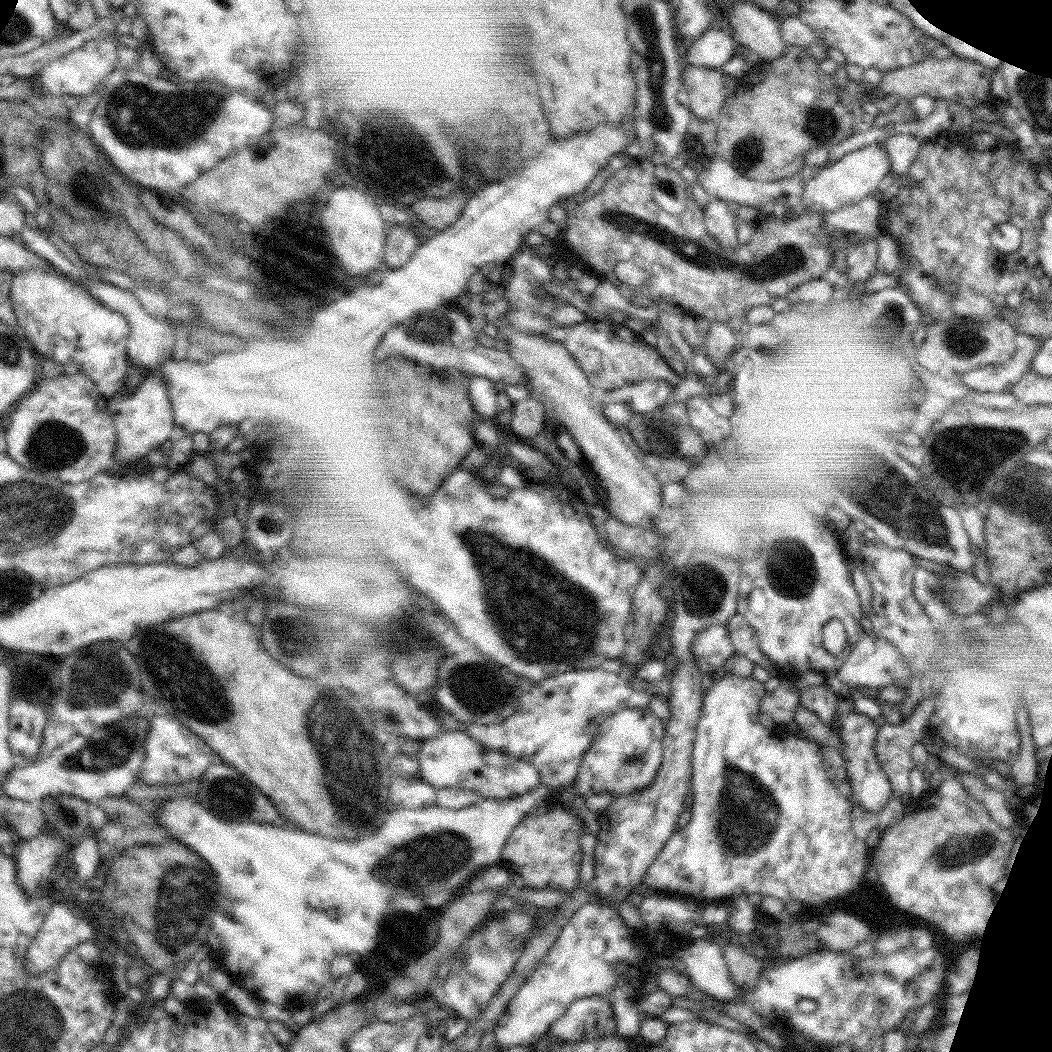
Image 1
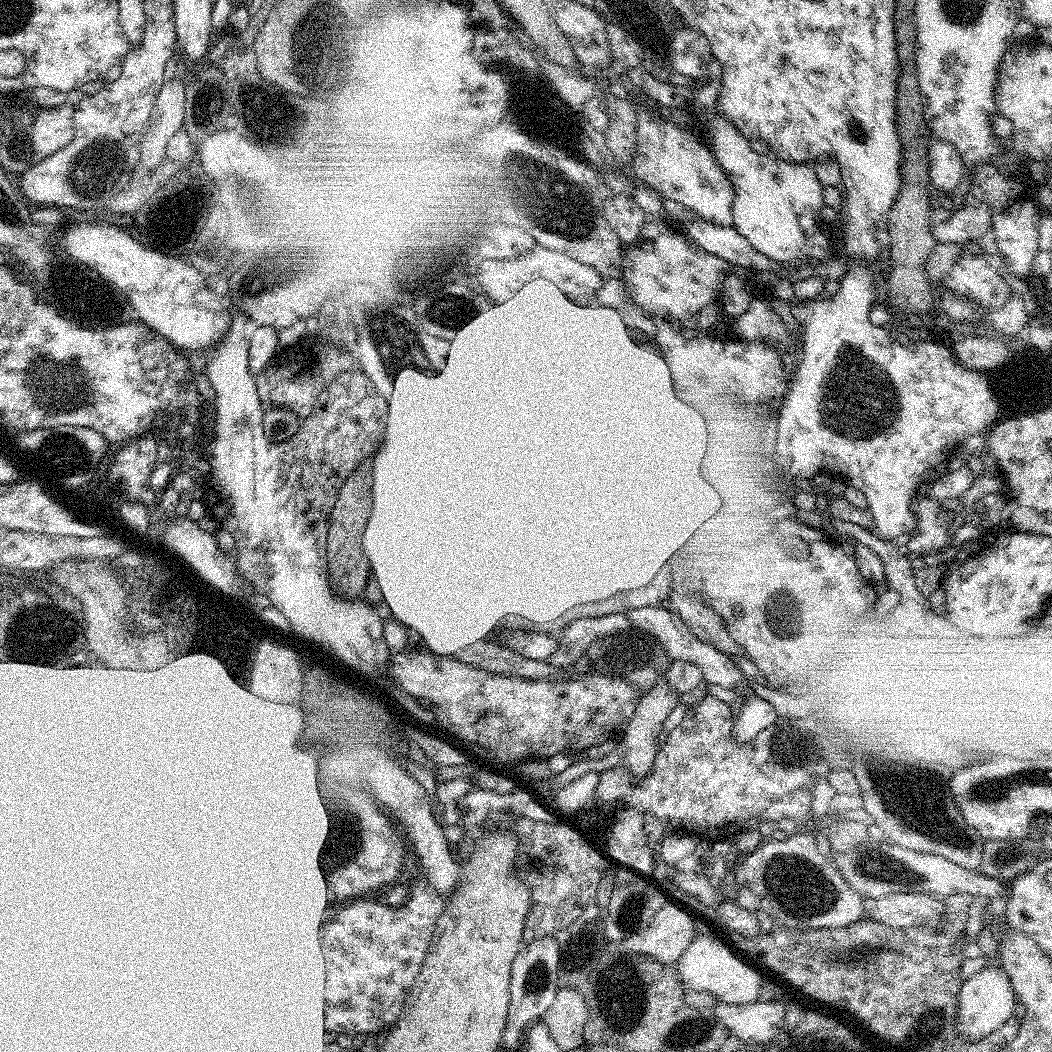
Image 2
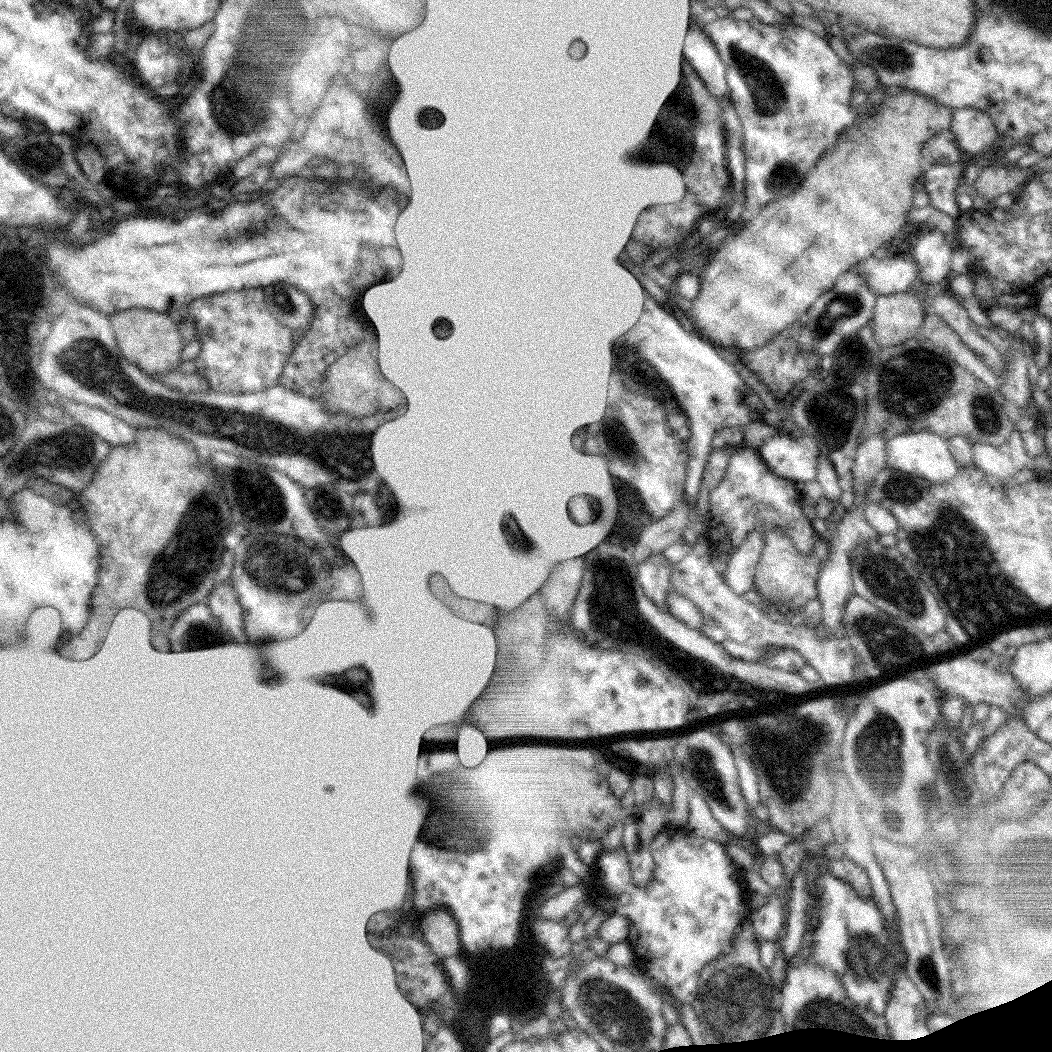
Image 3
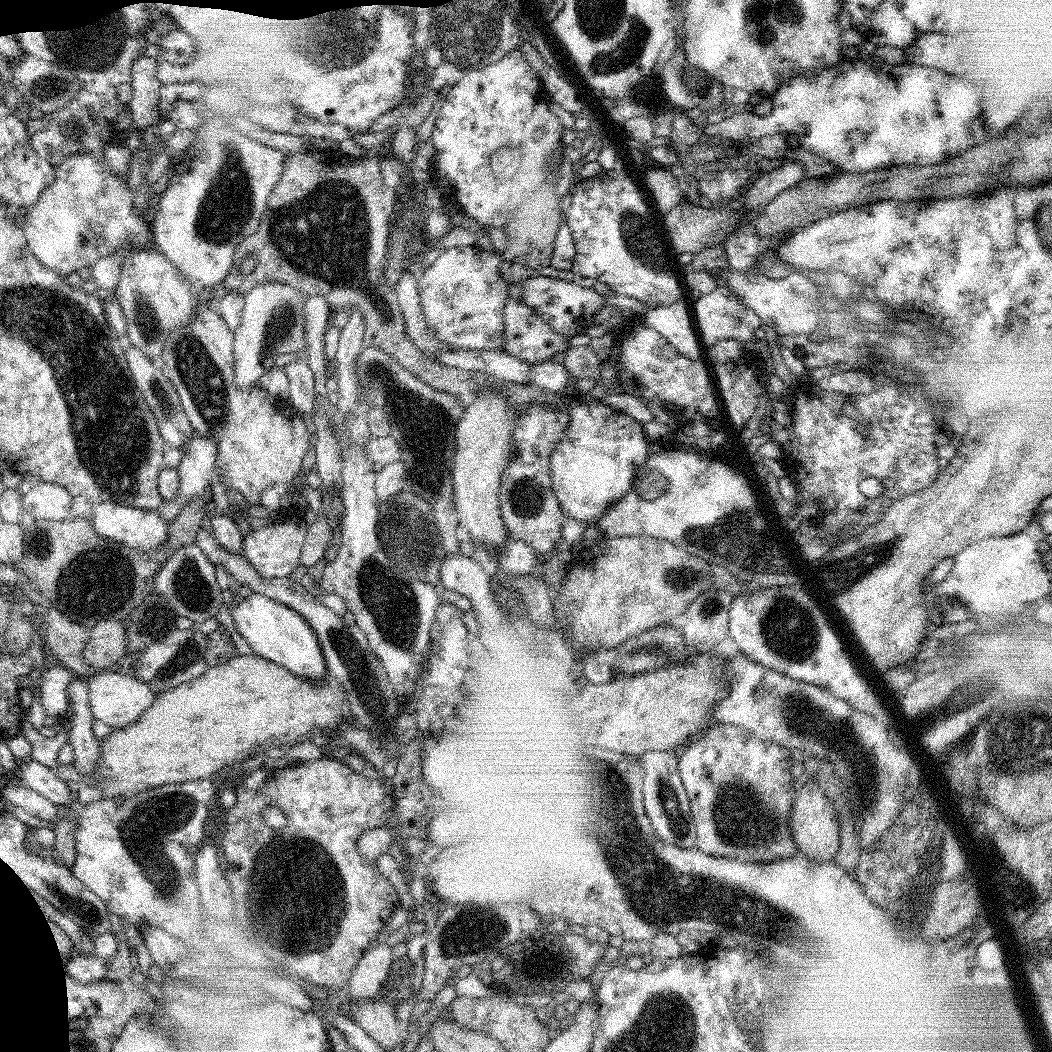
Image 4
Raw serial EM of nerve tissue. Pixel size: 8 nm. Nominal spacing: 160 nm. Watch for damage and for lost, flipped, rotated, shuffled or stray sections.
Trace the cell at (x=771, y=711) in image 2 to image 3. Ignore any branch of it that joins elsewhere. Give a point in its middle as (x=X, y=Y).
(x=739, y=572)

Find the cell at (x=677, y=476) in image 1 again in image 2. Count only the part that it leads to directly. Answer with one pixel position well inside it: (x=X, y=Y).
(x=573, y=640)

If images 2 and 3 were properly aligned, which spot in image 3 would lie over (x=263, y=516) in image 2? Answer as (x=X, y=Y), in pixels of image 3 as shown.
(x=355, y=249)

